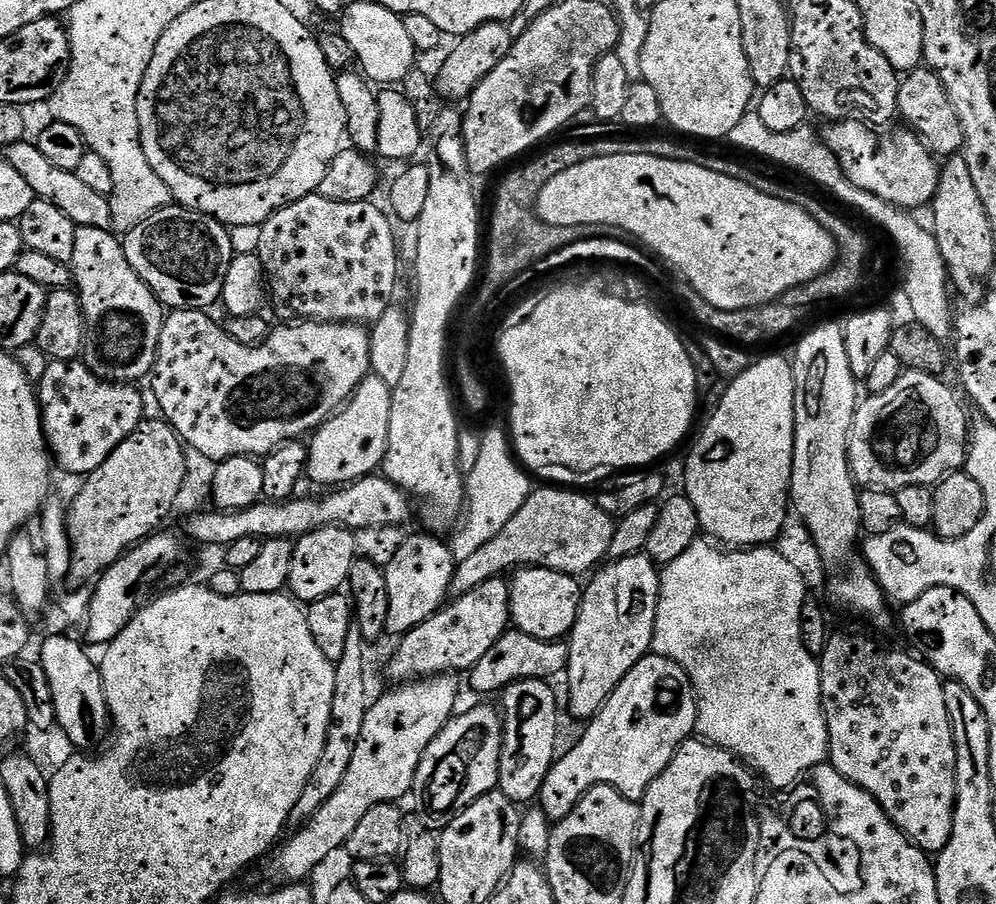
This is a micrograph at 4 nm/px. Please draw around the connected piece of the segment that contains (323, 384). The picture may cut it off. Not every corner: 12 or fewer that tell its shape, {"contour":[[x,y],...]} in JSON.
{"contour":[[165,315],[152,396],[193,453],[263,458],[372,371],[358,324],[247,348]]}

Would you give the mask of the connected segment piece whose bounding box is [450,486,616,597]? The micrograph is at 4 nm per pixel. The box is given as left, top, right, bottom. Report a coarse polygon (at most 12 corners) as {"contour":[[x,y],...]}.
{"contour":[[537,487],[470,558],[453,597],[521,566],[580,578],[616,520],[591,495]]}

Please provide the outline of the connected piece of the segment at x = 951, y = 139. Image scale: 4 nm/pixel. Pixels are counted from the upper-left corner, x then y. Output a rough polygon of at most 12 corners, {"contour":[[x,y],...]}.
{"contour":[[921,66],[901,79],[896,110],[933,156],[966,133],[942,78]]}

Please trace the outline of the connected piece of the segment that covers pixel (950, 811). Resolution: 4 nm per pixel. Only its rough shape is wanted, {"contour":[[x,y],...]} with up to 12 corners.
{"contour":[[852,632],[819,656],[828,760],[922,851],[956,743],[927,660]]}

